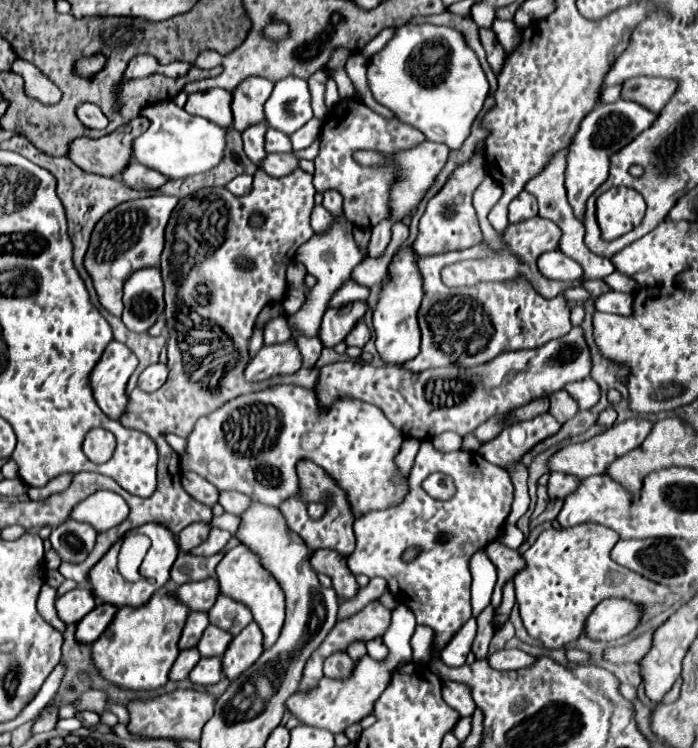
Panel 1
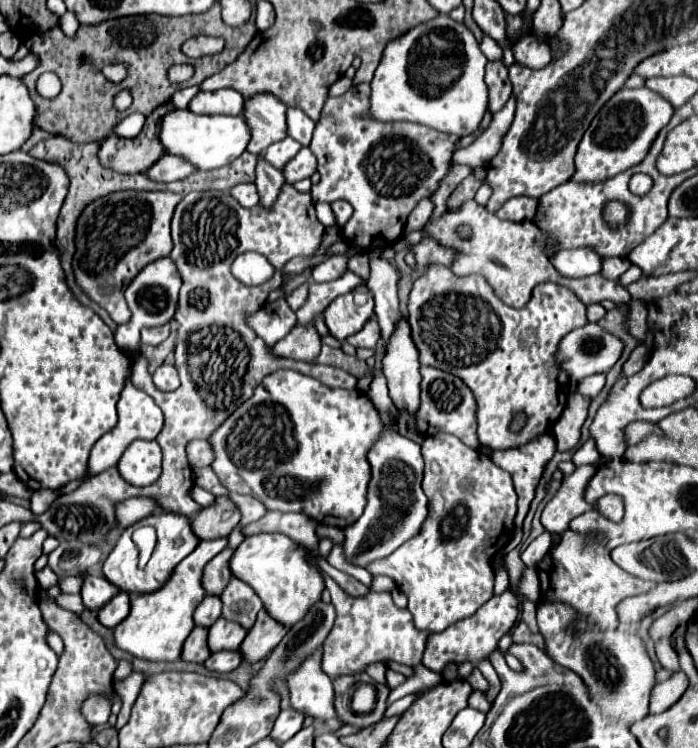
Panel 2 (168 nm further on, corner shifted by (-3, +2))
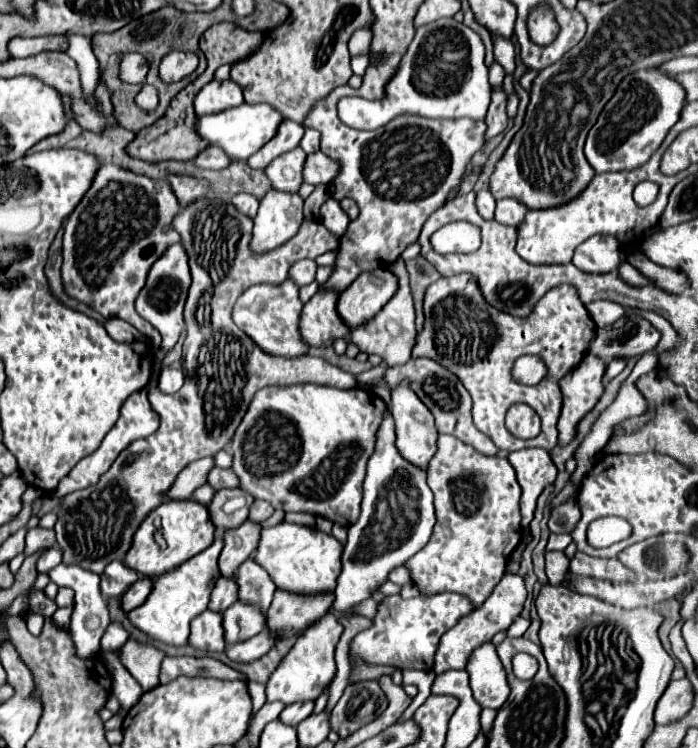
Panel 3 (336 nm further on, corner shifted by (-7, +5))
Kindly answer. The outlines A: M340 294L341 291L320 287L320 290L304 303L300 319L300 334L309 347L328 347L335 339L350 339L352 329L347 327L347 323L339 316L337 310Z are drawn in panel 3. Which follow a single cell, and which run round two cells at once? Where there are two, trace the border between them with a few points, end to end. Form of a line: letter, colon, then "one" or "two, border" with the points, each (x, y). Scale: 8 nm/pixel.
A: one

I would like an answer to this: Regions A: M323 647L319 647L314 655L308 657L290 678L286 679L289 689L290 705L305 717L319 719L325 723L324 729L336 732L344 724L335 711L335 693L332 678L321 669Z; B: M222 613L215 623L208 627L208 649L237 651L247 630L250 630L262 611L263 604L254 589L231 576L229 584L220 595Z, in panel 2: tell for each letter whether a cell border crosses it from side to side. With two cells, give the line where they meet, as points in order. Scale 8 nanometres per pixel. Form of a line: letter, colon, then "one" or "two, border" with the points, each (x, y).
A: one
B: two, border (221, 616), (238, 623), (246, 630)

